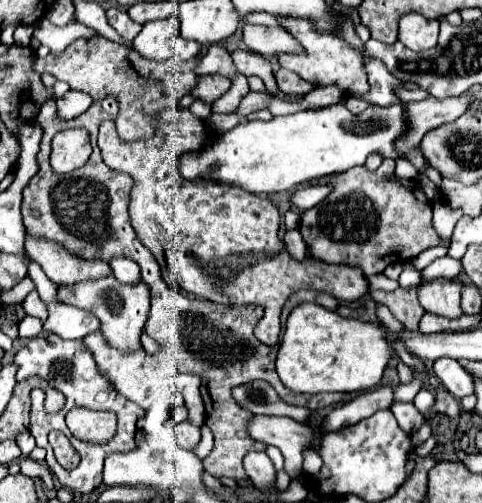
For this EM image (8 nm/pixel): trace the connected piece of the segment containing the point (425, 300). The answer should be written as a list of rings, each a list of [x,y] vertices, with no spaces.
[[[435,278],[427,284],[423,284],[417,290],[419,302],[427,312],[445,316],[445,318],[459,318],[461,312],[461,286],[455,280],[447,278]]]

